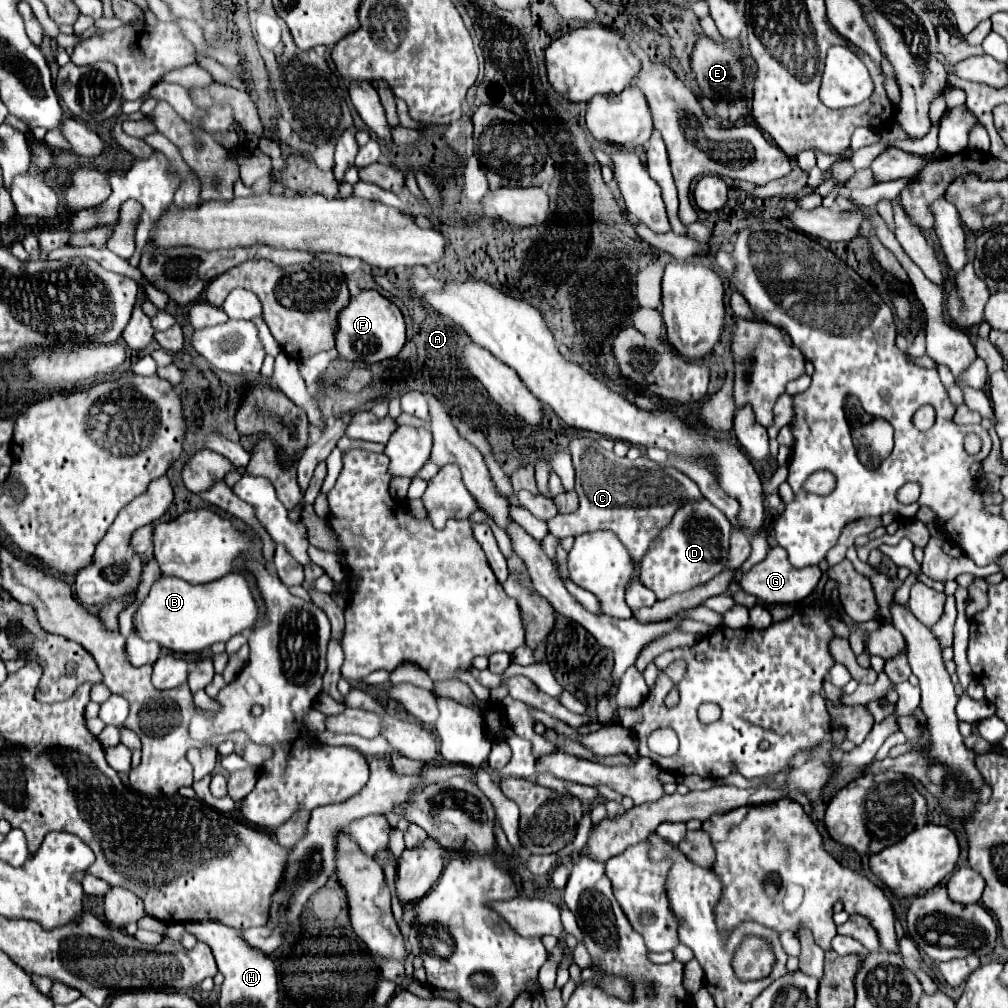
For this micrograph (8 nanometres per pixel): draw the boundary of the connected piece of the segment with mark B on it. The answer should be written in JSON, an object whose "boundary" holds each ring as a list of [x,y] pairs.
{"boundary":[[[232,572],[200,586],[188,584],[182,578],[162,576],[134,614],[134,628],[144,640],[154,640],[172,652],[190,654],[204,652],[216,642],[228,642],[232,636],[252,630],[256,616],[258,606],[250,592],[248,578],[242,572]]]}

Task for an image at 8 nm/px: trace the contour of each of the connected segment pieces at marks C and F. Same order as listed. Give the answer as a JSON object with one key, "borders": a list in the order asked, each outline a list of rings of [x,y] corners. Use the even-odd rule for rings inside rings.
{"borders":[[[[574,438],[570,442],[570,454],[576,470],[574,490],[580,496],[580,508],[572,514],[558,514],[548,520],[550,534],[566,538],[596,530],[614,532],[632,558],[632,576],[640,572],[646,552],[672,522],[676,510],[686,502],[700,502],[704,498],[698,484],[676,468],[660,466],[646,456],[640,456],[638,460],[616,458],[612,452],[602,450],[594,438]]],[[[362,290],[358,296],[352,296],[348,308],[340,312],[336,350],[342,358],[352,362],[376,364],[388,358],[394,358],[406,344],[406,322],[396,304],[376,290]]]]}

